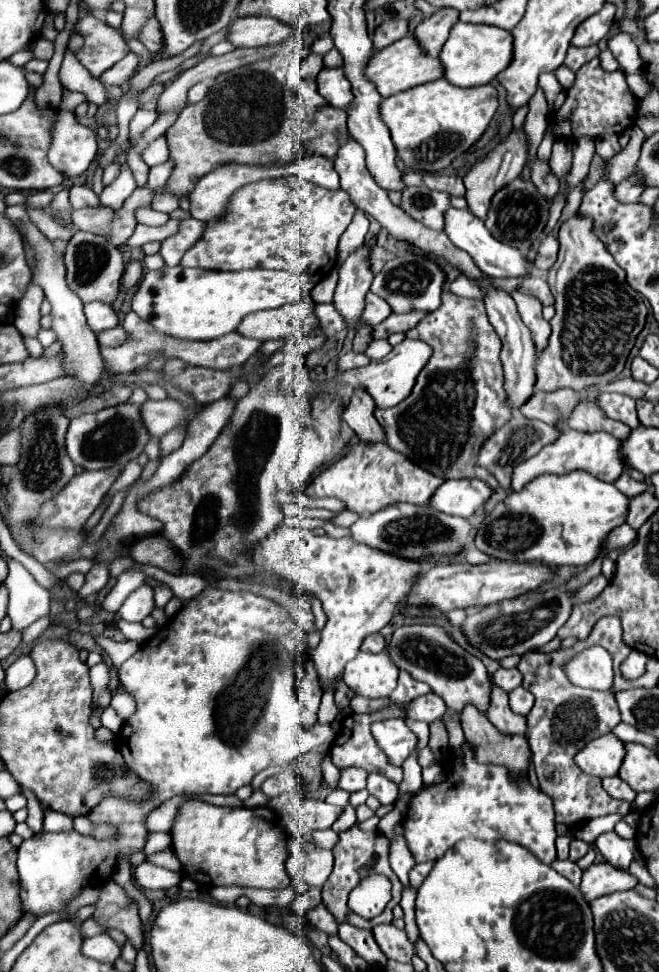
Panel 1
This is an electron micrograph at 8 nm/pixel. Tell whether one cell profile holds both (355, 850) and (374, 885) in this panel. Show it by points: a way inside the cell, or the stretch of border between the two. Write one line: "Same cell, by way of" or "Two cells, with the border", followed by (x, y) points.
Two cells, with the border (381, 912), (392, 898), (392, 882), (388, 879), (387, 875), (372, 873), (349, 894), (349, 897)

